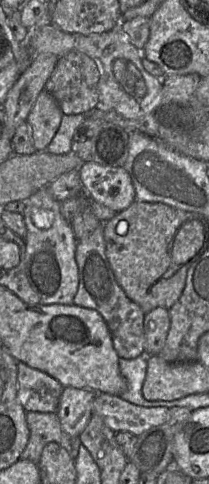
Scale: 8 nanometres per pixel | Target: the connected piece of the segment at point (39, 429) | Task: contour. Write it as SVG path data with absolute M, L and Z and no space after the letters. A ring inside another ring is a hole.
M26 412L29 439L20 458L38 464L43 448L48 443L57 443L75 460L81 446L78 437L64 432L56 413Z

